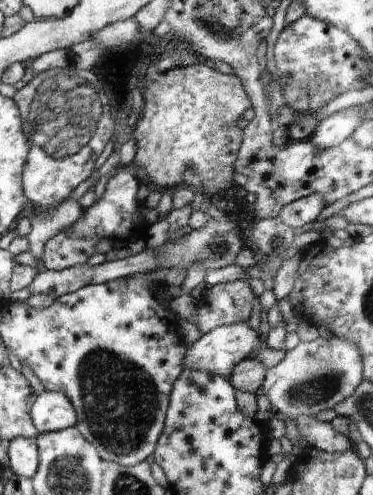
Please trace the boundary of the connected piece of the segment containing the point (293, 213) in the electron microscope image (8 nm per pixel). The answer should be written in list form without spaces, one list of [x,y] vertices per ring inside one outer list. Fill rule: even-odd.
[[[314,193],[283,206],[276,218],[293,229],[305,228],[316,221],[327,205],[322,193]]]

